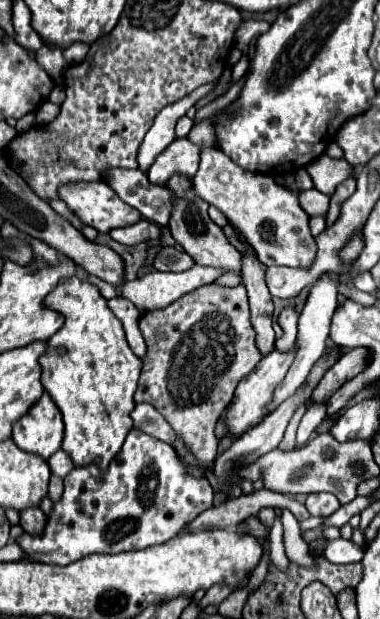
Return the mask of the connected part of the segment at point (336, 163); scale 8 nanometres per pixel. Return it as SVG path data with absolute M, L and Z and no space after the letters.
M322 154L316 162L308 164L306 170L310 172L310 176L314 180L314 186L318 190L326 192L328 196L332 196L336 186L354 172L354 168L344 158L342 160L334 160L334 158L326 156L326 154Z

